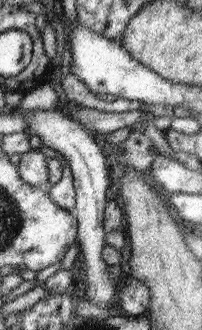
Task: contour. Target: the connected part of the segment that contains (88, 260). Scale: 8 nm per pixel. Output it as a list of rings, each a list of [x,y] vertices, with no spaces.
[[[64,110],[26,111],[26,121],[28,122],[27,132],[37,135],[41,139],[42,146],[59,152],[71,168],[76,187],[76,206],[72,213],[80,222],[80,235],[77,238],[82,250],[81,268],[85,270],[87,299],[91,303],[107,308],[112,313],[118,313],[116,290],[119,281],[109,276],[108,264],[102,258],[102,250],[107,244],[107,231],[103,226],[104,208],[112,192],[107,158],[101,152],[103,145],[98,141],[98,137],[91,134],[81,123],[71,119]]]

